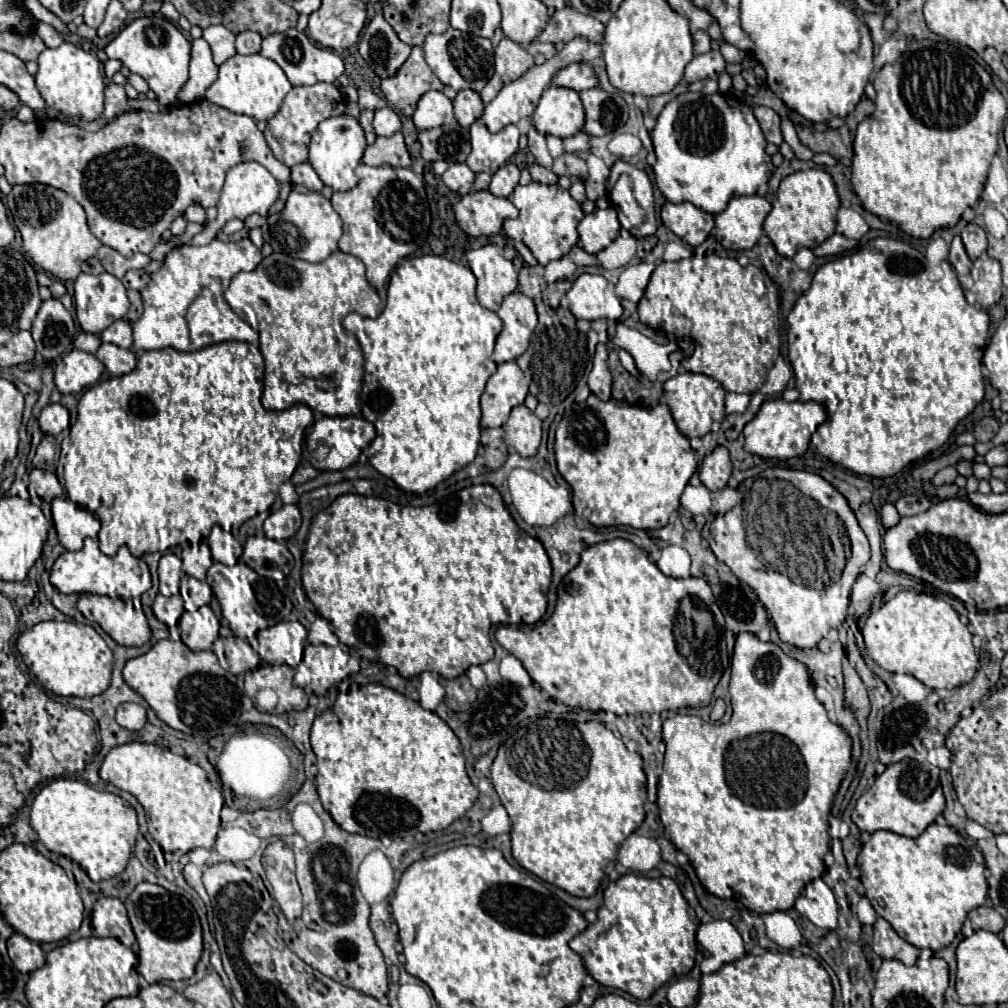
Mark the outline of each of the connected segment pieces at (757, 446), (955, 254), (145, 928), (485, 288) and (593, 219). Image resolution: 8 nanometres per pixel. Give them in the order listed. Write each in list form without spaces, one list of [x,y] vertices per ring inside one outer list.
[[[767,399],[753,421],[749,421],[743,429],[745,435],[745,449],[759,457],[777,457],[777,459],[789,459],[799,457],[807,451],[809,439],[815,433],[815,429],[827,419],[825,409],[815,401],[793,401],[787,403],[783,399]]]
[[[953,237],[953,241],[951,241],[951,251],[949,251],[949,263],[953,265],[953,269],[961,275],[961,273],[965,273],[965,275],[969,275],[969,269],[971,269],[971,259],[967,257],[967,253],[965,253],[965,247],[963,247],[963,241],[961,241],[961,237]]]
[[[139,883],[125,899],[125,905],[139,943],[139,975],[143,975],[147,983],[161,983],[169,979],[183,981],[193,977],[195,965],[203,953],[201,923],[193,905],[185,897],[169,893],[153,883]]]
[[[485,245],[479,249],[467,251],[467,255],[465,255],[473,275],[477,277],[477,299],[483,307],[487,307],[491,311],[497,311],[501,301],[517,289],[517,271],[515,271],[513,263],[507,261],[501,253],[503,253],[503,249],[499,245]]]
[[[613,207],[595,209],[593,213],[585,215],[579,223],[579,239],[587,253],[599,253],[605,249],[617,235],[619,235],[619,221],[617,211]]]

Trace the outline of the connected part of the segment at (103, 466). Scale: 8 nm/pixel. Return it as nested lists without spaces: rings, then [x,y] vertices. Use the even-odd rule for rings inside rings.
[[[223,341],[189,353],[175,351],[175,349],[157,349],[157,351],[145,351],[131,373],[95,383],[85,391],[85,395],[79,401],[77,421],[70,428],[69,437],[62,442],[59,461],[64,467],[64,489],[69,499],[93,511],[101,521],[99,549],[105,555],[115,555],[117,549],[123,545],[127,545],[135,557],[143,557],[155,551],[167,551],[169,547],[177,547],[177,545],[200,545],[207,541],[213,525],[221,525],[225,531],[237,537],[239,527],[247,519],[269,510],[279,493],[279,487],[291,479],[297,463],[300,463],[302,443],[307,427],[311,427],[313,423],[313,411],[307,405],[293,405],[283,411],[263,409],[261,405],[263,365],[265,363],[259,347],[241,341]]]

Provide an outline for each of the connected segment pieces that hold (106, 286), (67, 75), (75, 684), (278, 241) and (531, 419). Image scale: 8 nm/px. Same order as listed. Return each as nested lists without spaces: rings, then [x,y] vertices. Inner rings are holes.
[[[81,273],[75,281],[73,301],[75,301],[75,315],[77,315],[81,329],[85,333],[91,333],[97,337],[103,333],[103,329],[107,329],[117,319],[125,317],[129,311],[129,299],[127,299],[127,291],[125,291],[123,283],[109,273],[101,273],[101,275]]]
[[[63,41],[55,49],[45,49],[39,55],[35,85],[49,109],[57,109],[57,113],[65,113],[65,117],[85,117],[85,121],[101,119],[101,109],[105,109],[107,79],[103,73],[103,63],[97,55],[87,53],[69,41]]]
[[[43,621],[21,633],[17,649],[23,663],[35,673],[37,681],[55,695],[93,697],[101,695],[111,683],[113,653],[103,637],[89,625],[71,621]]]
[[[291,191],[283,211],[271,215],[269,223],[263,229],[265,241],[273,247],[273,251],[285,253],[289,257],[297,257],[309,263],[319,263],[337,251],[337,241],[343,233],[343,221],[337,211],[331,207],[331,201],[321,193],[299,193]]]
[[[525,405],[513,409],[507,419],[505,433],[505,443],[509,447],[515,447],[521,457],[533,457],[541,445],[541,435],[541,419],[537,419],[533,411],[529,411]]]

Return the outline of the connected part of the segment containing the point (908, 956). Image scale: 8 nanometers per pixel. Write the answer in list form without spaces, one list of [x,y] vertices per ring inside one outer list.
[[[883,917],[873,925],[873,951],[883,959],[897,959],[905,965],[913,965],[919,957],[917,949],[903,941]]]

